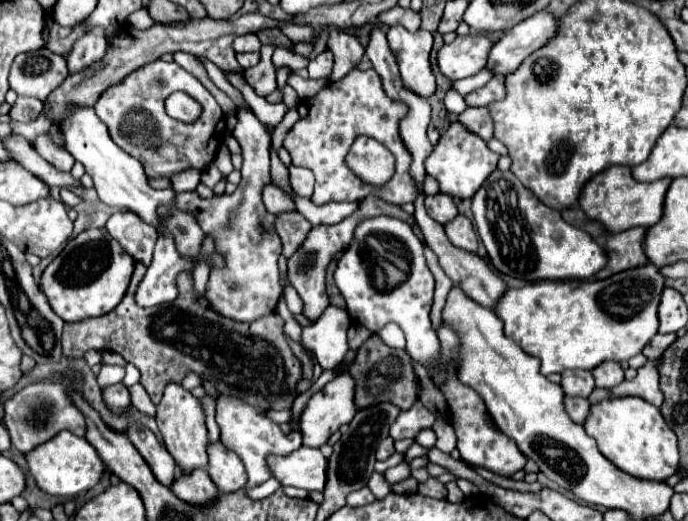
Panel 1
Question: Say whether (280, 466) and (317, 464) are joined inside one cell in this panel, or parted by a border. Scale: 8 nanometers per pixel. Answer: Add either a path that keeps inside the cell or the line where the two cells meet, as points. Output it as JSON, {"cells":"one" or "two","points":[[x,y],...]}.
{"cells":"one","points":[[298,466]]}

